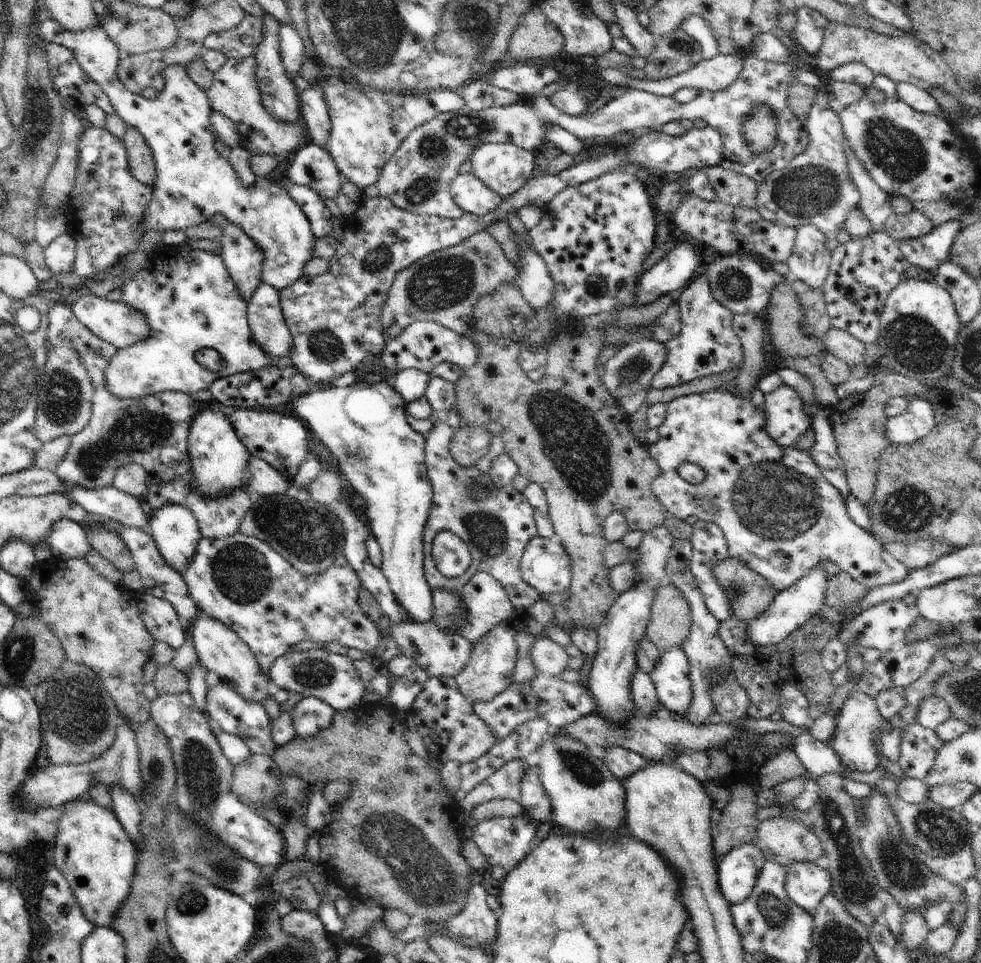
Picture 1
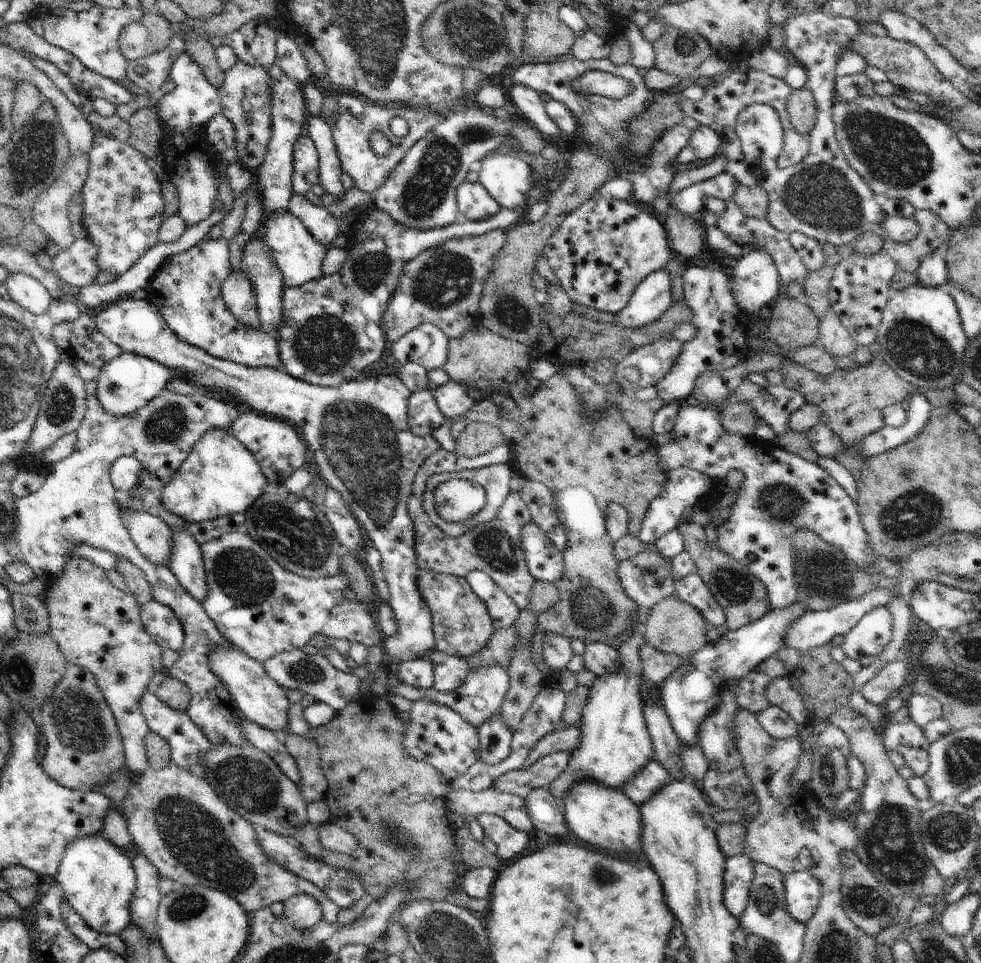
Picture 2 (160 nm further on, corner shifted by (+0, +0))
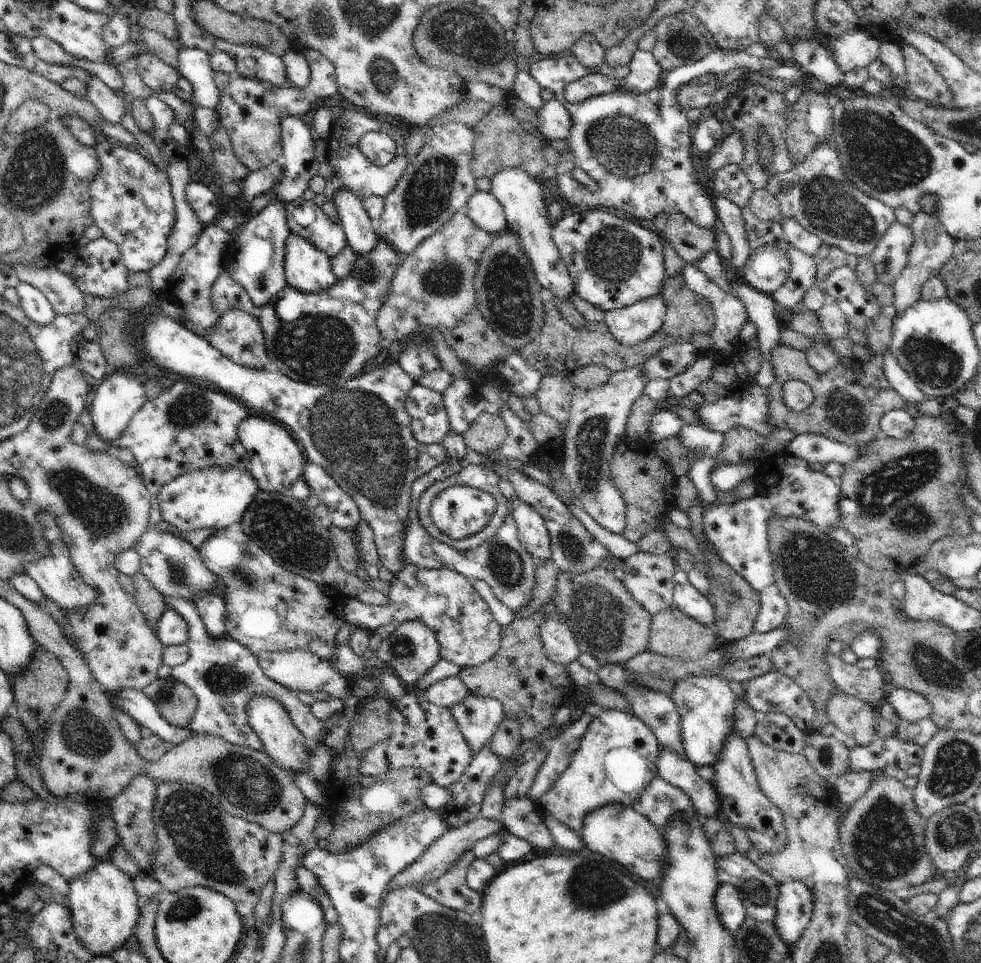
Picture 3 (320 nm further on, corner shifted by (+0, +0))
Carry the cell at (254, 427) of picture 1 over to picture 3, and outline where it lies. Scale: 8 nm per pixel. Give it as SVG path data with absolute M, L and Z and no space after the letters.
M250 416L240 422L237 435L247 450L251 466L249 473L256 479L258 488L286 493L301 477L306 461L303 458L304 450L283 425L265 416Z

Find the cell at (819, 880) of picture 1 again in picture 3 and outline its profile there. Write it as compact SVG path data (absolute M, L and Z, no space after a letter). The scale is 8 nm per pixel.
M800 881L779 885L773 918L778 936L788 947L795 947L808 928L813 913L812 891Z

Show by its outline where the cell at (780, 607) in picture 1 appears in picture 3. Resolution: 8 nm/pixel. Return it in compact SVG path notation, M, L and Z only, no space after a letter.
M687 676L678 680L671 698L681 716L682 740L687 758L696 767L712 767L724 743L735 730L736 685L720 677Z

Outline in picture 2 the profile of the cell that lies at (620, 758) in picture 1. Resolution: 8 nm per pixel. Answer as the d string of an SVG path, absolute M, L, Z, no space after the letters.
M652 760L634 780L624 785L622 792L636 806L641 807L670 783L671 776L668 771L658 761Z

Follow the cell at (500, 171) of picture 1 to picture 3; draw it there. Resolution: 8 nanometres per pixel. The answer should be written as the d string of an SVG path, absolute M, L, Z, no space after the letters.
M519 168L504 169L491 178L491 192L502 205L509 232L517 234L519 243L529 258L533 275L543 288L545 297L551 296L568 301L575 292L569 270L562 260L559 248L553 239L554 224L549 221L548 211L542 197L541 181L533 179Z

